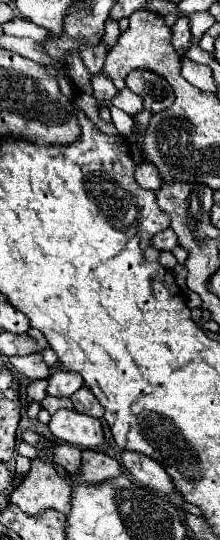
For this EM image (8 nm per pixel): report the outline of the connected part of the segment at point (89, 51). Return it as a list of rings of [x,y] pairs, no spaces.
[[[99,42],[97,46],[83,46],[81,60],[83,60],[85,68],[89,70],[89,74],[99,74],[101,72],[103,62],[105,62],[105,54],[107,54],[107,48],[105,48],[103,42]]]

